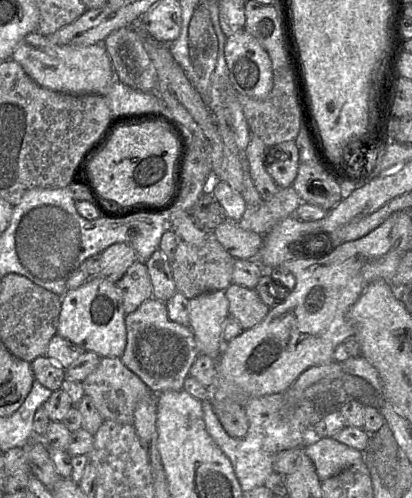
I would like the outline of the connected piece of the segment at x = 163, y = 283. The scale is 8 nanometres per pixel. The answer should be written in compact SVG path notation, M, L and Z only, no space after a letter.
M158 248L145 264L153 287L153 298L167 303L177 291L170 261Z

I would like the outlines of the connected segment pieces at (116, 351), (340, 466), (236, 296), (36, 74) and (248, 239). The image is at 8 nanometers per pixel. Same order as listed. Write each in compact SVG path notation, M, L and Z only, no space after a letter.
M95 277L62 298L57 335L102 358L121 358L127 344L126 313L115 283Z
M322 438L307 445L303 452L312 461L321 482L361 460L364 461L364 452L350 448L333 438Z
M232 283L225 290L225 295L229 303L230 316L240 324L243 330L258 325L271 310L255 289Z
M33 32L19 43L11 58L39 86L59 93L105 95L116 80L112 62L103 44L84 47L56 45L47 36Z
M225 220L214 234L223 248L235 259L248 260L259 255L263 235L242 229L237 222Z

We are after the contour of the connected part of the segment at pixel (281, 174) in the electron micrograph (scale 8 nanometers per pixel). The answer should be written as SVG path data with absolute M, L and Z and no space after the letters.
M295 140L267 148L266 169L279 188L292 186L299 163L299 151Z

